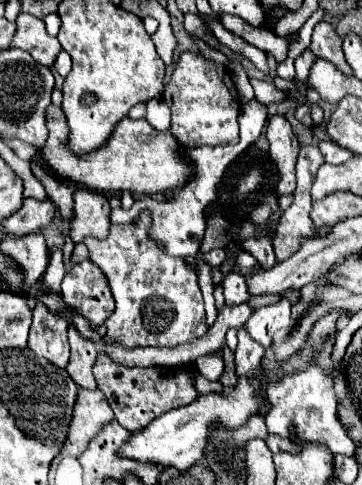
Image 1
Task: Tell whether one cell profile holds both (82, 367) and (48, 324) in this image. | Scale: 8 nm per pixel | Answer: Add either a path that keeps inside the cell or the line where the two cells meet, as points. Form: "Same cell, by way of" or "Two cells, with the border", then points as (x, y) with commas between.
Two cells, with the border (66, 369), (70, 357), (70, 345), (67, 335), (69, 326)

